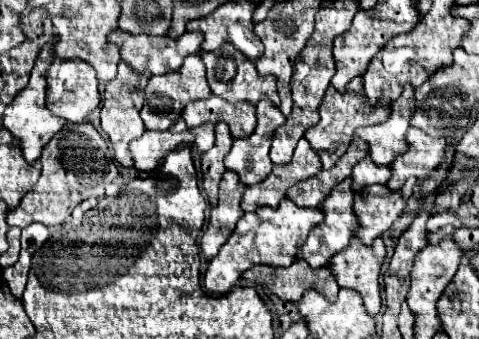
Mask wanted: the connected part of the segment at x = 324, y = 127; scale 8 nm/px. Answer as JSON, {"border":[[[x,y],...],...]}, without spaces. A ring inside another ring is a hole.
{"border":[[[356,77],[350,85],[348,85],[348,91],[346,93],[338,93],[332,85],[328,87],[324,99],[322,99],[322,105],[320,105],[320,123],[310,127],[304,137],[308,139],[310,147],[314,151],[318,151],[320,155],[320,161],[322,161],[322,169],[330,169],[334,167],[334,163],[344,155],[344,151],[348,149],[352,137],[354,137],[354,129],[358,127],[368,127],[368,125],[380,125],[388,119],[390,115],[390,109],[388,107],[368,107],[368,103],[364,103],[364,95],[360,91],[360,83],[362,83],[362,77]]]}

